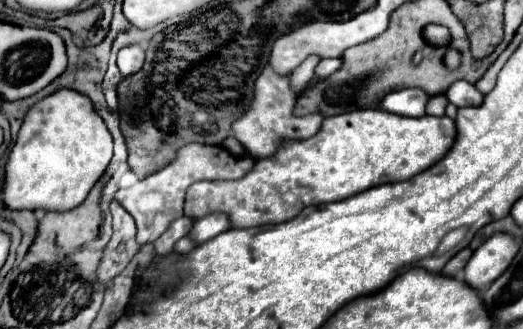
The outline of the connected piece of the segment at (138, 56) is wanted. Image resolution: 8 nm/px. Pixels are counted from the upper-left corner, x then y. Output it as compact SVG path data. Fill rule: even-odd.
M126 46L118 52L118 68L122 76L132 76L144 66L144 48L142 46Z

